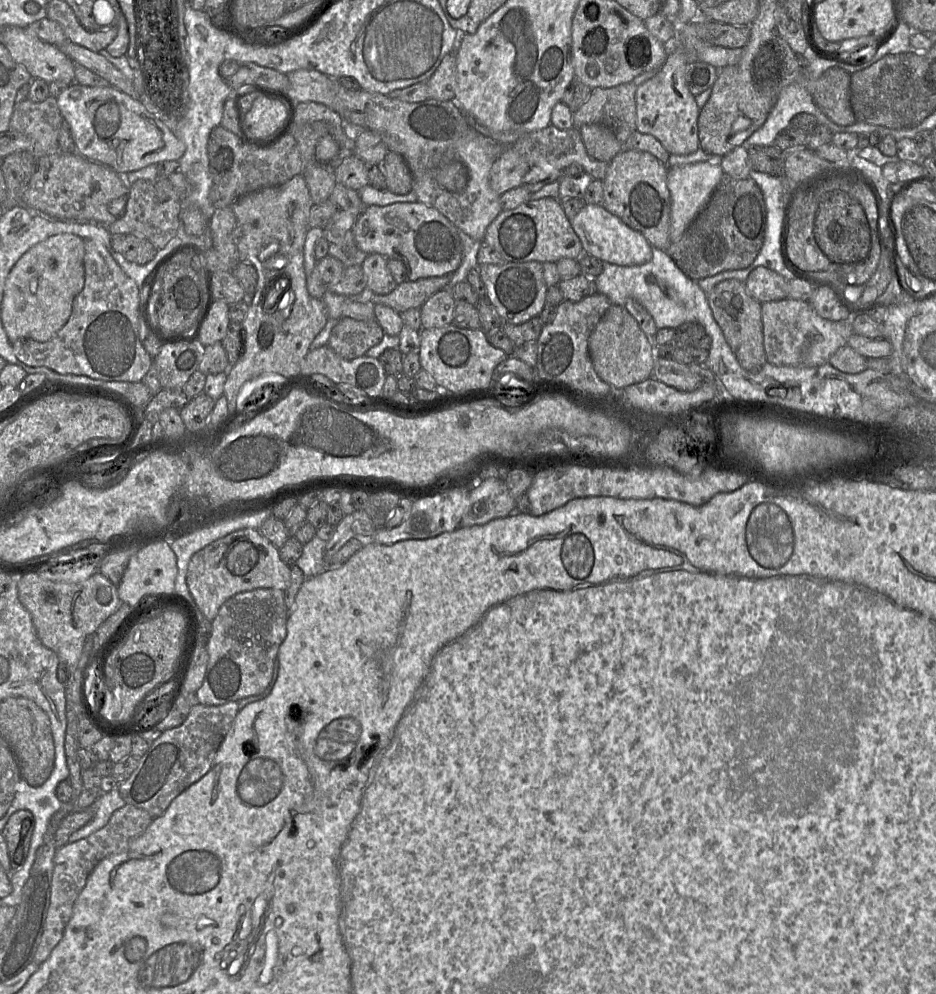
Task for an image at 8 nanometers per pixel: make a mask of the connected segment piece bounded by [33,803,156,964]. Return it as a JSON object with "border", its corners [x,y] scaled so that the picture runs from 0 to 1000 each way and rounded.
{"border":[[[135,808],[119,820],[115,828],[107,835],[60,854],[57,863],[53,910],[43,949],[36,961],[36,968],[40,970],[47,968],[66,945],[69,932],[78,919],[78,910],[103,870],[118,860],[136,855],[139,847],[155,837],[163,823],[167,822],[162,822],[152,813]]]}

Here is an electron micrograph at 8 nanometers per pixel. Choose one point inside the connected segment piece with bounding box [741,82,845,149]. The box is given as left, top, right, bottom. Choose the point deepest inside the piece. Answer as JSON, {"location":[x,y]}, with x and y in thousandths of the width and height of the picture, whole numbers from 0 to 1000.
{"location":[848,100]}

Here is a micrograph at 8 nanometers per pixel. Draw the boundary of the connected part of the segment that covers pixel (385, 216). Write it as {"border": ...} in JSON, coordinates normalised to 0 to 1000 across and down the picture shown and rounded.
{"border":[[[451,203],[395,206],[381,218],[376,229],[379,243],[391,256],[404,255],[425,261],[435,271],[435,282],[482,277],[494,263],[490,231],[466,209]]]}

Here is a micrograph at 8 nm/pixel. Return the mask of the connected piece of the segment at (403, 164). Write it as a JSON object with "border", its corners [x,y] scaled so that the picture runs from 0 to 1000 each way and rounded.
{"border":[[[425,154],[412,155],[407,163],[412,190],[422,195],[435,195],[441,190],[441,177],[433,160]]]}

